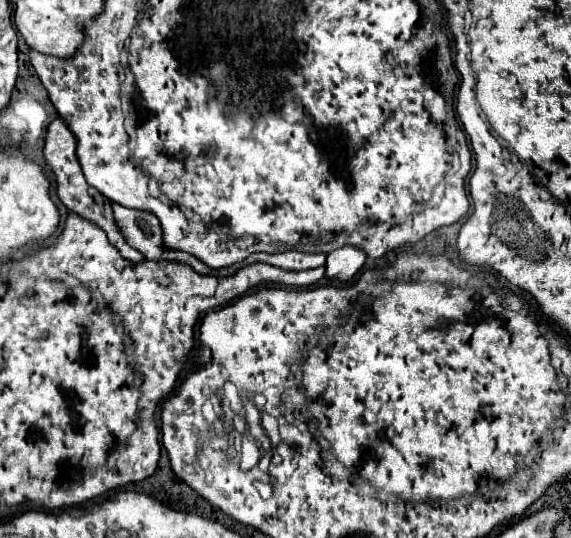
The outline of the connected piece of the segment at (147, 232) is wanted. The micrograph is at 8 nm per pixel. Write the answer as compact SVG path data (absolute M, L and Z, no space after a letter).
M112 202L112 210L114 210L118 228L126 236L126 242L132 244L132 248L136 248L138 252L142 252L148 260L184 262L184 264L190 264L198 274L206 274L206 276L232 276L232 272L236 270L236 266L226 266L222 270L210 270L210 266L206 266L204 262L198 262L198 258L194 258L192 254L166 248L162 242L160 222L150 212L126 208L114 202Z

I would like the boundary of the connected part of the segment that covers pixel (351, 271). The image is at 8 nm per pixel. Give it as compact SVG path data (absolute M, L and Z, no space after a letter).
M342 246L328 254L326 276L348 282L366 262L366 252L356 246Z

